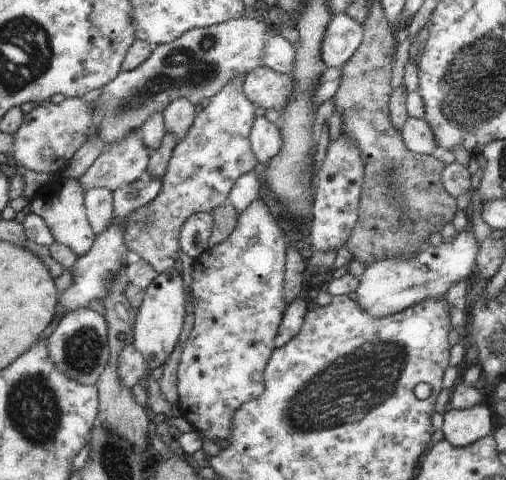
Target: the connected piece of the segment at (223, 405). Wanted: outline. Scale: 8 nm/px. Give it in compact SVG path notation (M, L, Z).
M262 197L256 198L248 204L244 212L239 213L239 220L236 228L231 232L231 236L224 240L218 246L208 248L193 263L193 285L192 285L192 302L195 305L195 326L187 340L185 349L181 356L181 361L178 367L179 378L179 401L176 407L176 412L183 415L188 422L193 426L196 431L200 431L201 436L215 442L217 439L229 440L232 436L232 423L234 422L236 411L243 406L244 403L250 400L256 400L264 392L264 379L263 374L268 364L272 352L275 350L274 338L278 334L278 328L282 322L284 311L286 310L287 303L284 300L284 273L287 257L287 244L284 244L284 236L282 230L276 224L278 218L270 212L270 208L266 204L266 200Z

